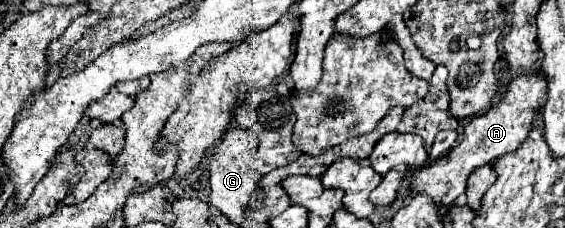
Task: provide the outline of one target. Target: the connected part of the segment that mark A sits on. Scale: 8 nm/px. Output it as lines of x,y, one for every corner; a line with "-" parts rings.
542,70
530,74
518,74
516,78
510,80
506,92
502,92
502,98
494,102
486,114
480,114
468,122
462,138
446,156
434,160
432,164
412,174
408,190
430,196
434,204
438,204
440,208
450,208
454,200
466,190
468,174
474,168
516,150
526,140
526,134
532,128
532,122
540,114
544,104
546,104
546,74

